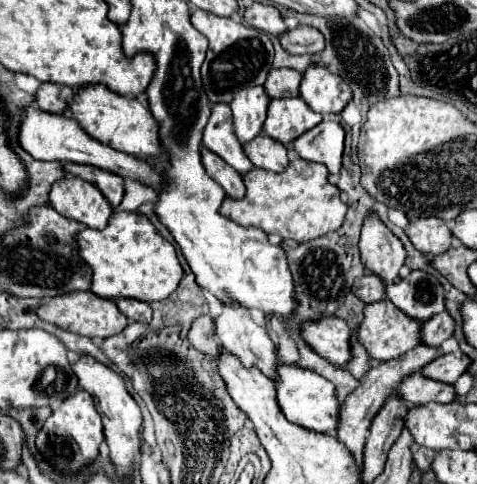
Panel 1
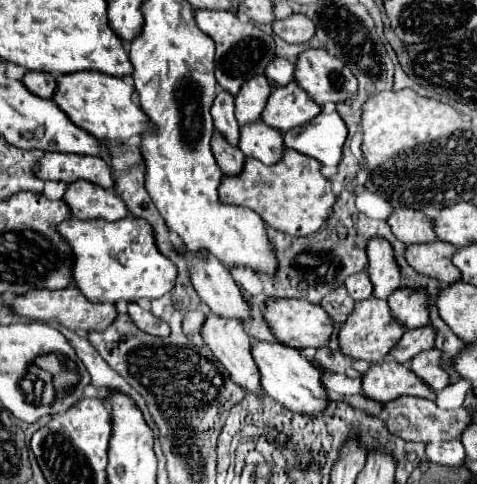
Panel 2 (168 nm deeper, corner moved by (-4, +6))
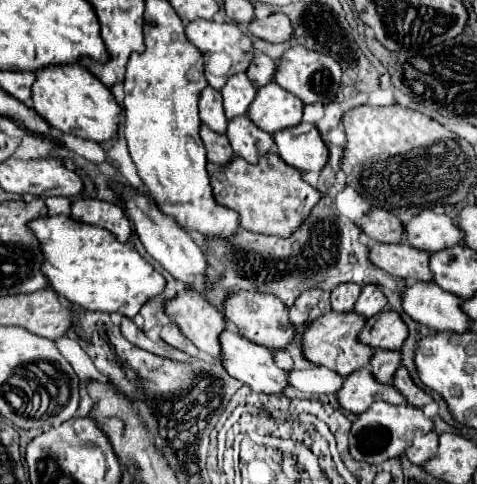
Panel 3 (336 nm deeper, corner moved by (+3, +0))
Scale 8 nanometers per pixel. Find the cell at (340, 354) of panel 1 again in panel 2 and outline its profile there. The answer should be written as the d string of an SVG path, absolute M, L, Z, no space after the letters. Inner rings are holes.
M271 299L265 301L265 309L263 309L263 317L267 327L271 329L271 333L275 335L275 339L287 347L295 347L295 349L303 349L303 347L325 347L329 341L329 335L333 331L331 327L331 317L319 309L319 305L313 305L309 301L303 299Z

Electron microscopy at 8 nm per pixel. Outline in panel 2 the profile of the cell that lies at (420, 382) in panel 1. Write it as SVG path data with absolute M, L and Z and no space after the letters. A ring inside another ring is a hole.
M383 361L369 367L367 373L363 373L361 391L363 397L373 399L377 403L393 401L399 395L415 395L425 399L435 399L435 393L423 385L415 373L407 365L401 365L397 361Z

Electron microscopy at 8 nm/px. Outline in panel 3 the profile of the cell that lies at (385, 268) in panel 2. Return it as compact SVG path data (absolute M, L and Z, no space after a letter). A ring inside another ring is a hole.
M368 283L368 285L362 287L362 293L360 293L358 301L356 301L354 311L360 313L360 315L364 315L364 317L372 317L372 315L376 315L380 309L384 309L386 303L388 303L388 301L386 301L384 293L380 291L380 287L374 285L374 283Z

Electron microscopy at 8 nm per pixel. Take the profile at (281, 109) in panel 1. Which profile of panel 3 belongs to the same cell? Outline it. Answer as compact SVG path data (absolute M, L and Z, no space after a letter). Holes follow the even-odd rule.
M268 83L258 89L256 103L248 113L250 121L264 129L266 133L278 133L286 127L298 125L302 121L304 103L296 95L284 91L278 83Z

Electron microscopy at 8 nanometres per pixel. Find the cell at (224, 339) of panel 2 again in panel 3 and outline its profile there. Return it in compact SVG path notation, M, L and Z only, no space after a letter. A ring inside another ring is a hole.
M180 289L178 295L166 305L166 313L176 321L180 331L204 353L218 359L222 357L220 333L226 329L224 317L196 291Z

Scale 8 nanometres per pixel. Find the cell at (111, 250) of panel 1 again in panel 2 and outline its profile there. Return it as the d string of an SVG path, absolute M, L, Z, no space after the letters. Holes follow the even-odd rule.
M69 217L57 225L57 231L71 245L75 257L73 279L91 301L117 303L125 299L137 303L141 299L161 297L175 285L177 267L157 251L151 225L145 219L125 217L109 223L103 219L81 221Z

